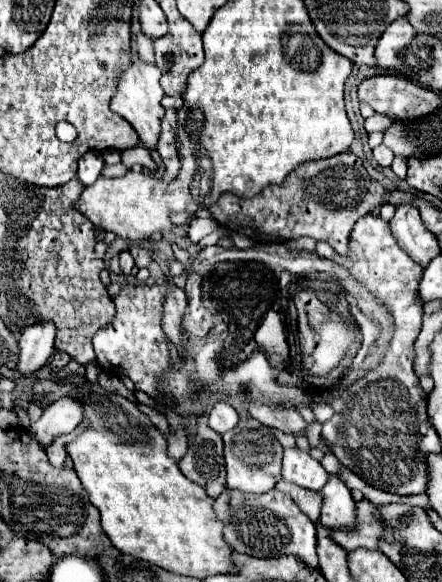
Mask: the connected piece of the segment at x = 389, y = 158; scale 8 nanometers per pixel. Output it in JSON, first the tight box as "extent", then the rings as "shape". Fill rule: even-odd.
{"extent":[373,146,393,166],"shape":[[[377,146],[375,150],[373,150],[373,158],[375,158],[375,162],[379,164],[379,166],[391,166],[391,162],[393,162],[393,152],[387,148],[387,146]]]}

